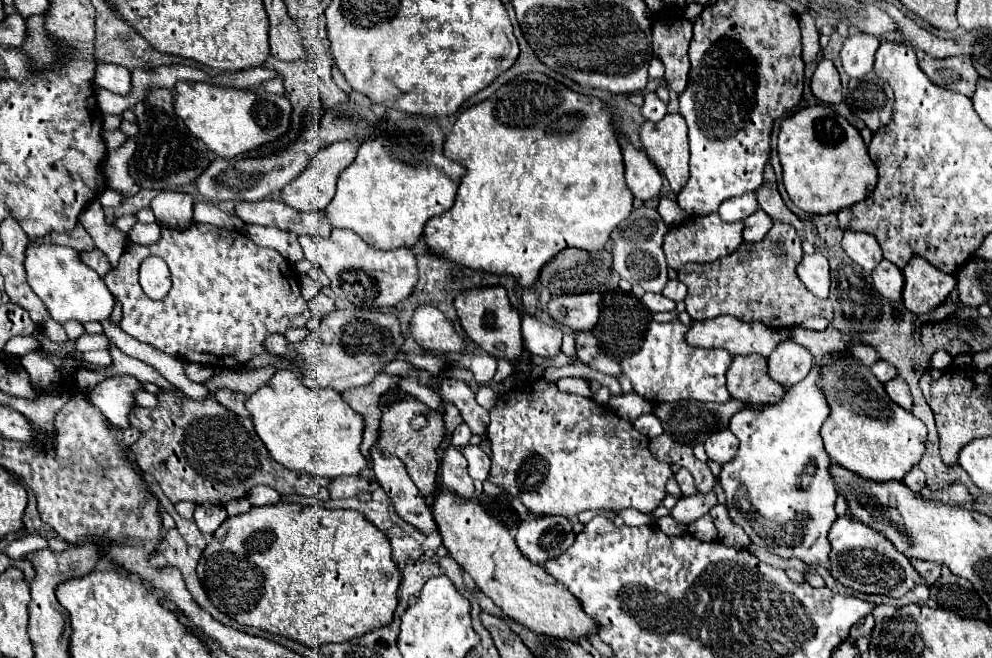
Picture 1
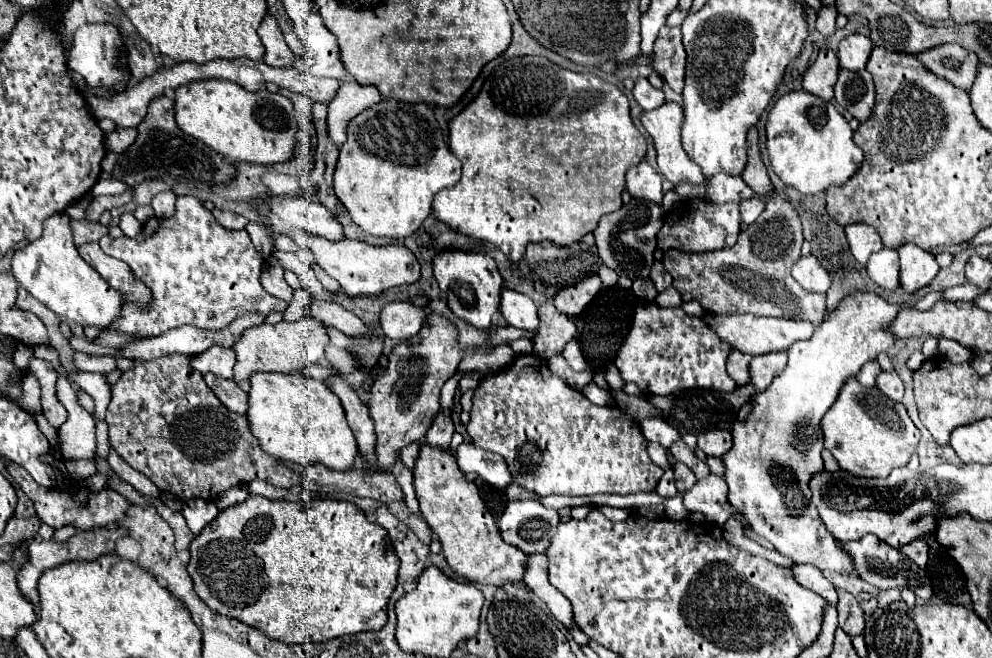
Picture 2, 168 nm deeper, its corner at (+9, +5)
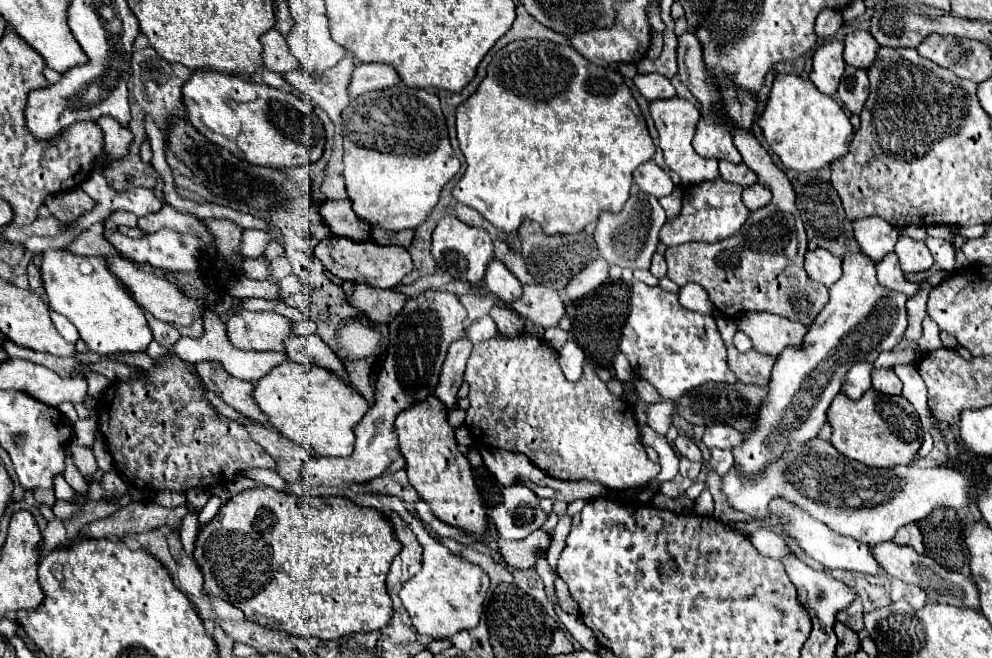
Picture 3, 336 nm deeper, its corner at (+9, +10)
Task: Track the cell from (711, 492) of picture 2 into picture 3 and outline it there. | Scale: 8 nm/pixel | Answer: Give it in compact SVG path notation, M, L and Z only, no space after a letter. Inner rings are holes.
M816 436L810 442L792 442L788 446L786 454L782 454L780 458L770 462L766 466L766 470L758 472L752 480L742 480L736 472L736 466L732 466L730 472L726 472L722 478L722 492L728 496L730 504L736 510L748 512L754 518L770 518L772 516L770 502L774 498L784 498L784 500L796 504L798 508L802 508L804 512L808 512L812 518L824 522L828 528L832 528L834 532L838 532L842 536L850 536L860 542L878 544L878 542L892 540L900 526L906 526L910 522L920 522L934 508L944 506L944 508L954 508L956 512L964 510L968 506L968 494L976 496L976 478L968 470L958 472L952 466L920 468L916 464L910 464L910 466L896 466L896 468L888 468L888 470L868 468L866 464L846 458L828 440L820 440Z

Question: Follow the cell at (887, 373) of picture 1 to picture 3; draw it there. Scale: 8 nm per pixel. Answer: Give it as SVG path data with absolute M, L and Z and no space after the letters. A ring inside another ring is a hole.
M858 362L854 364L848 372L846 378L842 382L842 394L846 394L852 400L858 400L866 390L870 390L872 382L870 382L870 372L872 372L872 364L868 362Z

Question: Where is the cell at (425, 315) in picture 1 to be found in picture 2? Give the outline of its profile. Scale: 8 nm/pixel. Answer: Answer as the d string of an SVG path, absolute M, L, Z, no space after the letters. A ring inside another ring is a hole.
M394 301L380 313L380 327L384 335L392 339L410 339L418 335L424 321L426 309L414 305L412 301Z

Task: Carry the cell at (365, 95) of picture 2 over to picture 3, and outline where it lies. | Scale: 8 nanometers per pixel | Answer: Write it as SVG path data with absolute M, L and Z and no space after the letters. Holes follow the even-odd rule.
M380 62L358 64L350 82L350 98L356 98L358 94L370 90L384 90L398 82L400 82L398 72L390 64L380 64Z

